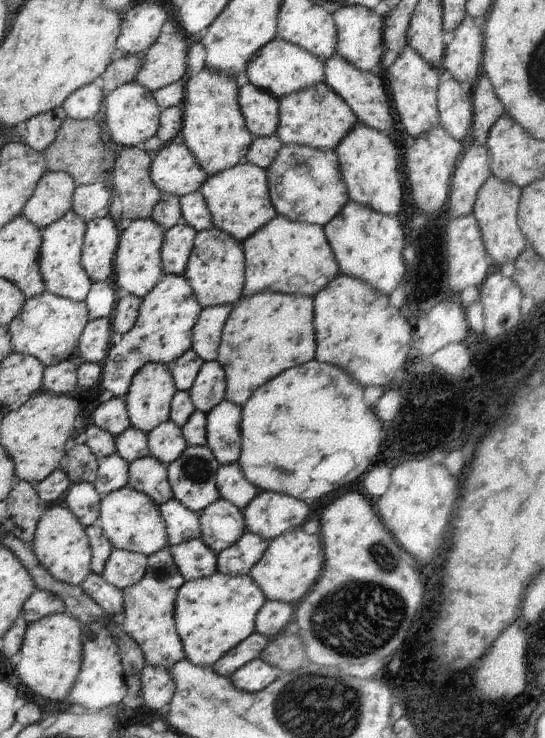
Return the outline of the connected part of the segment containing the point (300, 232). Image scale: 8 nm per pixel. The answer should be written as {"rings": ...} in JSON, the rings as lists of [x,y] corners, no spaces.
{"rings":[[[278,215],[266,227],[261,228],[242,244],[246,254],[246,288],[243,296],[251,296],[263,290],[289,292],[315,296],[331,280],[342,274],[335,254],[321,225],[294,222]]]}

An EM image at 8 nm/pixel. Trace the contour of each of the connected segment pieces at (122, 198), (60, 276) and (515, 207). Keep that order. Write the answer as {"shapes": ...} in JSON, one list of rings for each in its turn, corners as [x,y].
{"shapes":[[[[125,147],[114,163],[112,176],[112,202],[109,215],[115,222],[121,219],[129,219],[131,222],[137,219],[151,219],[154,209],[163,198],[163,193],[151,180],[151,164],[153,155],[145,152],[143,148]]],[[[73,210],[61,220],[42,229],[43,244],[39,266],[46,281],[47,291],[75,302],[85,302],[94,284],[82,264],[86,229],[86,221]]],[[[489,176],[487,183],[479,190],[478,200],[474,205],[474,214],[482,226],[483,239],[486,242],[487,252],[495,260],[495,269],[507,262],[515,263],[519,256],[526,252],[529,241],[526,233],[519,225],[518,211],[522,203],[522,189],[517,182],[504,180],[497,176]]]]}

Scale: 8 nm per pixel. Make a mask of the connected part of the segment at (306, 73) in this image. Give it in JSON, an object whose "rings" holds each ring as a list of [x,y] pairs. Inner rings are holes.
{"rings":[[[276,38],[254,56],[246,73],[250,83],[281,100],[285,96],[326,82],[326,68],[326,63],[314,53],[287,40]]]}

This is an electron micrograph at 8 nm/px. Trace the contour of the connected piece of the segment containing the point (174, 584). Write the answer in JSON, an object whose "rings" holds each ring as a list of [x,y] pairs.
{"rings":[[[171,546],[149,556],[148,560],[145,578],[134,586],[121,590],[125,604],[122,626],[141,646],[148,665],[171,669],[171,666],[187,659],[175,619],[179,588],[186,584],[187,578],[179,570]]]}

